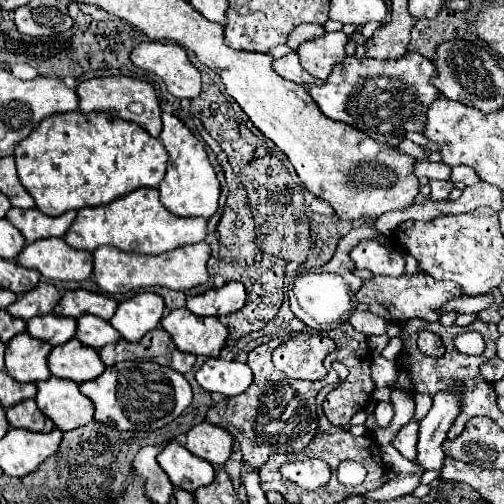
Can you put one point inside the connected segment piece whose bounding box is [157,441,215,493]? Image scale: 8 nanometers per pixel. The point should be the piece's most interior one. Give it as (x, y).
(185, 470)

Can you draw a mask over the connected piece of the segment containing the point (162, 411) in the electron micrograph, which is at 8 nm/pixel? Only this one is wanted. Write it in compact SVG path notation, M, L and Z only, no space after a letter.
M123 361L107 367L97 379L79 385L95 405L95 421L119 431L155 431L177 419L191 403L191 385L187 379L151 361Z

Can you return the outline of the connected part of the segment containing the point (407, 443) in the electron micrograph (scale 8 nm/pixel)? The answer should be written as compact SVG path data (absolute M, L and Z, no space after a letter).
M413 419L401 427L401 431L393 441L393 447L411 461L415 461L415 455L417 455L417 433L419 433L419 423Z

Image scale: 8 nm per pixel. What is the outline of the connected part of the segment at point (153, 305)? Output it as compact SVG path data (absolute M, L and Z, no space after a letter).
M143 291L131 299L121 301L109 323L121 333L125 341L139 341L147 331L159 325L163 309L165 301L161 295Z

